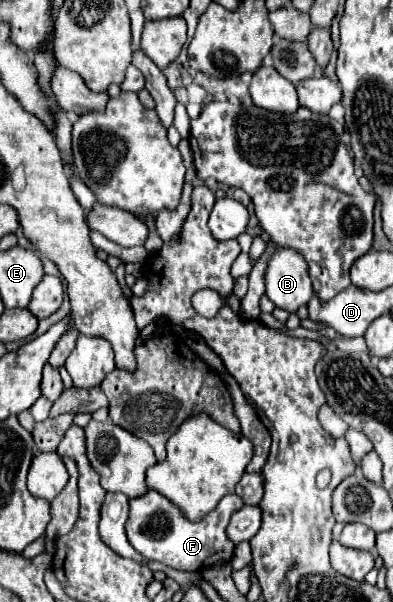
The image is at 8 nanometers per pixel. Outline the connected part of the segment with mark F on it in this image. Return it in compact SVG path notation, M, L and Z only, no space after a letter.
M150 488L144 496L130 500L130 518L126 522L126 534L130 544L146 558L162 562L176 570L200 572L218 562L230 562L234 544L226 534L230 516L244 506L244 500L238 494L228 494L220 500L218 508L210 512L200 522L190 522L186 514L170 502L164 494Z

